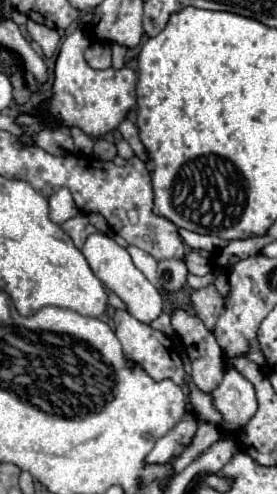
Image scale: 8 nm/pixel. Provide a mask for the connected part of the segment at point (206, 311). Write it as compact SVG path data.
M206 285L192 293L192 309L204 321L208 329L214 329L220 311L224 311L224 297L218 293L214 285Z

